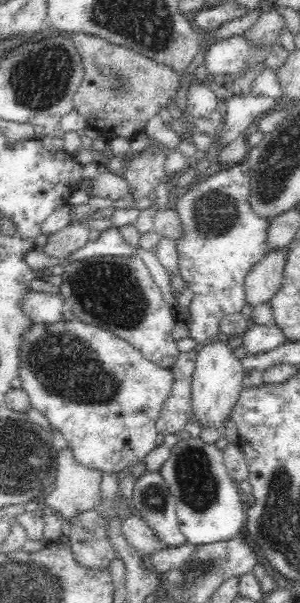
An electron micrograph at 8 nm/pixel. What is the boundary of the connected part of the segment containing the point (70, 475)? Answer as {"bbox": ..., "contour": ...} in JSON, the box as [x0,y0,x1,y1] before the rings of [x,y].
{"bbox":[38,449,104,529],"contour":[[[71,449],[59,450],[56,459],[56,480],[52,489],[46,492],[38,505],[49,505],[53,509],[57,509],[65,518],[63,521],[64,529],[68,527],[69,519],[75,517],[81,511],[89,511],[98,507],[101,500],[100,483],[104,473],[100,469],[85,467],[77,462],[77,458],[73,456]]]}

